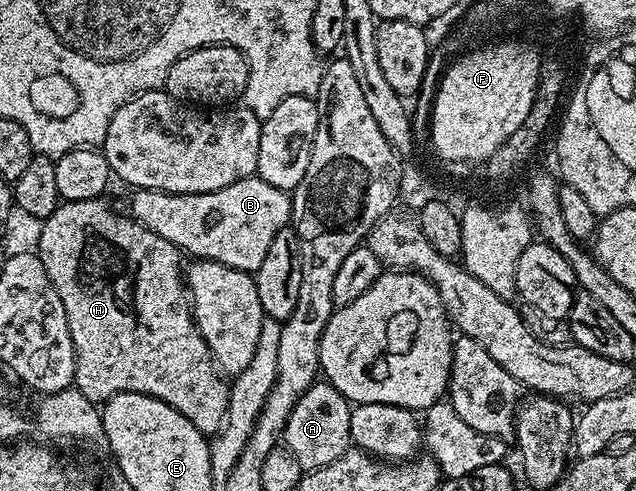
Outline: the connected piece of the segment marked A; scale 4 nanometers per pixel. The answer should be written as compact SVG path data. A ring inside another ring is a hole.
M327 382L311 384L302 398L298 398L284 427L282 444L290 450L290 454L294 454L294 458L298 458L298 466L302 466L304 473L330 466L334 458L342 458L342 454L348 451L352 444L352 409L349 400L333 384Z

